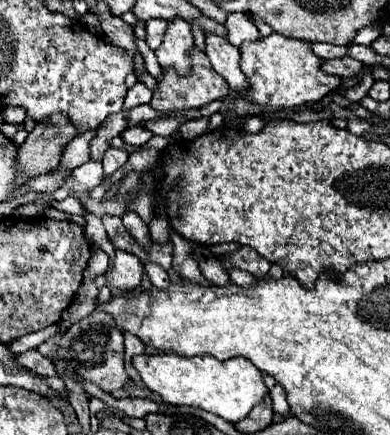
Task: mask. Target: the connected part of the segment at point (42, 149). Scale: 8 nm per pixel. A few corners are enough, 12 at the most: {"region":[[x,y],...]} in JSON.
{"region":[[65,115],[35,127],[17,151],[17,183],[57,169],[75,135]]}

